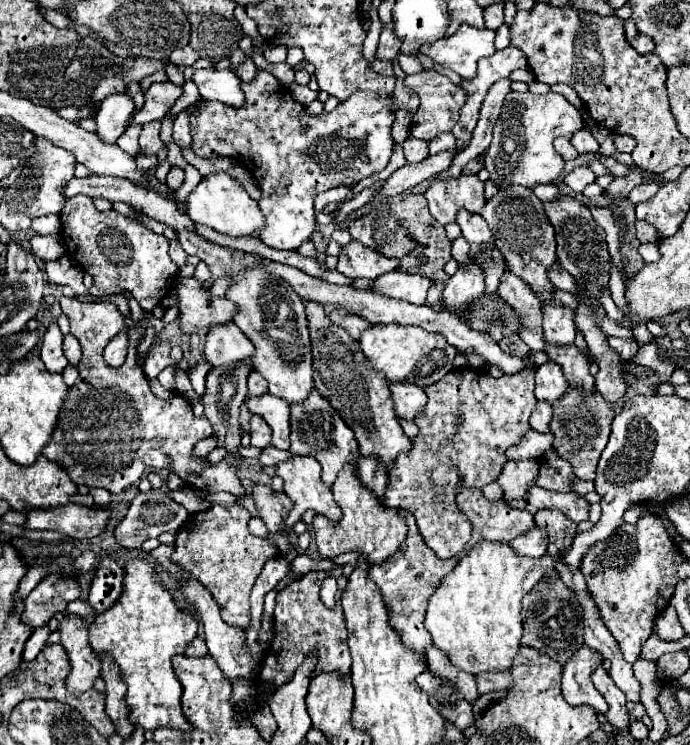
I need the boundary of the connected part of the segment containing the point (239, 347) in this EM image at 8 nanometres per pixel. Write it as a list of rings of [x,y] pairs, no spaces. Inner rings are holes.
[[[231,323],[231,327],[213,327],[207,333],[205,341],[205,361],[211,367],[227,365],[227,363],[245,363],[253,357],[253,343]]]

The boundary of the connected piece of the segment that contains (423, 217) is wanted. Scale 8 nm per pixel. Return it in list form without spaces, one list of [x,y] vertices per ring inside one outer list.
[[[405,193],[397,199],[383,199],[377,203],[367,215],[355,217],[349,221],[349,233],[355,241],[363,243],[365,247],[379,251],[385,257],[399,259],[399,265],[395,271],[399,273],[417,273],[431,279],[429,295],[427,295],[427,307],[441,313],[441,299],[443,289],[449,281],[449,275],[443,271],[445,263],[451,259],[451,241],[445,235],[445,229],[439,223],[433,223],[433,217],[427,211],[427,203],[423,195]]]

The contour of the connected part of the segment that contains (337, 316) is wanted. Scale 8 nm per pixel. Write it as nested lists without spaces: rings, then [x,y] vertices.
[[[333,311],[333,313],[329,313],[329,319],[331,319],[331,323],[335,323],[335,325],[339,325],[339,327],[345,327],[345,331],[347,331],[349,335],[353,335],[355,341],[359,339],[361,331],[365,331],[365,327],[371,325],[371,323],[365,321],[363,317],[351,315],[351,313],[345,313],[345,311]]]

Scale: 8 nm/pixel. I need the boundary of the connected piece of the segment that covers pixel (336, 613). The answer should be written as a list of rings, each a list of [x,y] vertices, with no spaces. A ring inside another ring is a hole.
[[[333,569],[333,571],[311,571],[301,579],[293,579],[283,591],[277,593],[277,605],[275,605],[275,617],[273,617],[275,637],[269,649],[265,651],[265,659],[261,661],[261,671],[259,671],[261,685],[281,687],[283,683],[289,683],[297,667],[311,655],[317,657],[317,665],[311,677],[317,677],[321,673],[339,673],[343,677],[351,673],[351,655],[347,647],[345,619],[339,607],[339,595],[341,591],[345,591],[345,587],[347,587],[347,579],[343,577],[343,571]],[[327,577],[335,577],[339,587],[337,605],[333,609],[329,609],[319,597],[319,589]]]

